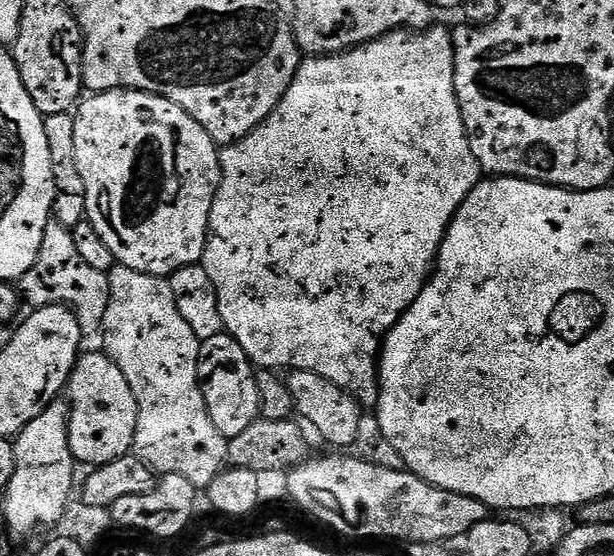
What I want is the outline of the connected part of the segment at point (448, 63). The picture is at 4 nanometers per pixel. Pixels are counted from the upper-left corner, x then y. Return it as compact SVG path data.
M440 23L416 31L395 29L393 32L385 33L382 37L377 37L373 41L356 45L354 49L347 49L344 53L330 53L324 57L306 56L301 62L291 87L287 87L287 95L283 95L279 107L275 107L275 111L271 111L271 115L267 115L267 119L263 123L259 123L259 127L255 127L255 131L248 133L243 140L237 141L234 145L224 146L220 150L220 155L221 182L211 207L209 238L205 244L205 253L200 259L200 264L205 267L207 276L214 285L224 332L237 340L239 347L243 347L243 351L257 369L272 369L274 371L302 369L303 371L311 371L315 375L323 375L323 379L331 379L331 383L335 383L335 387L343 387L343 391L350 393L363 407L376 406L379 388L379 354L383 338L393 330L398 319L409 310L411 303L415 303L415 299L421 294L422 287L429 280L430 272L437 259L437 252L447 235L450 223L453 222L453 217L459 211L463 199L467 199L470 191L483 179L483 170L475 159L475 151L471 151L471 143L467 139L467 131L463 127L463 115L459 111L459 99L455 91L455 55L453 54L452 32L448 28L445 30Z

